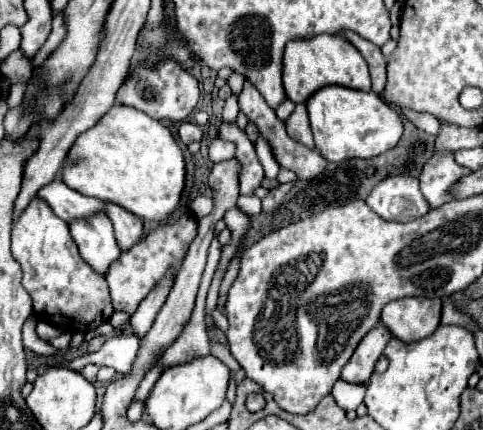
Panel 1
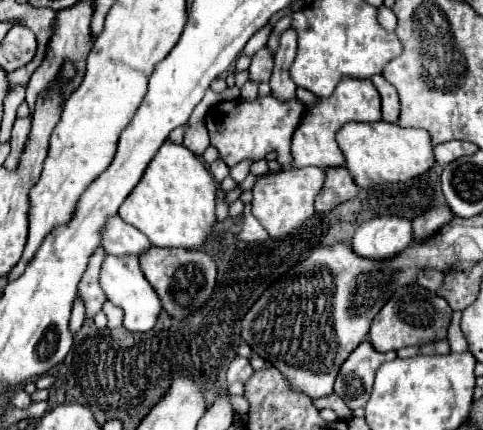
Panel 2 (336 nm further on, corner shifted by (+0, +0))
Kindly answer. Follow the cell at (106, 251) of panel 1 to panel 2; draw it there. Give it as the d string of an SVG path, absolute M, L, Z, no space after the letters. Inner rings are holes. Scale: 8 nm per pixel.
M106 255L102 269L100 269L100 287L106 293L108 301L112 301L114 305L118 305L124 311L124 327L126 329L146 331L146 329L154 327L162 305L158 301L158 295L154 293L154 289L146 281L146 277L138 265L136 255L122 255L122 257Z

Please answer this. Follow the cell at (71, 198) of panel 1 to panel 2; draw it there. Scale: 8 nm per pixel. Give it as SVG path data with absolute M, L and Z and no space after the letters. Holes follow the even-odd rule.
M118 215L106 219L102 227L102 249L112 255L140 255L150 247L150 241L144 233L124 223Z

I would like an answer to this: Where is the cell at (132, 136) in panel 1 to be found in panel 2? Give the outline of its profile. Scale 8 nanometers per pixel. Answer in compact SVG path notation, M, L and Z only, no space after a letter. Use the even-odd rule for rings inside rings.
M168 139L150 161L142 181L138 181L130 197L120 205L118 215L142 231L156 247L198 249L210 237L216 223L214 197L214 179L204 163L190 149Z

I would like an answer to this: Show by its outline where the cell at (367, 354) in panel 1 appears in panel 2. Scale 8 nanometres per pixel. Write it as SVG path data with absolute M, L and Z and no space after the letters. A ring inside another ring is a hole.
M362 341L362 345L358 345L358 349L354 349L354 353L350 353L350 357L344 361L336 377L334 393L342 397L342 401L352 411L358 407L366 407L366 401L372 393L374 373L384 361L390 359L396 359L394 351L380 353L372 347L370 341Z

